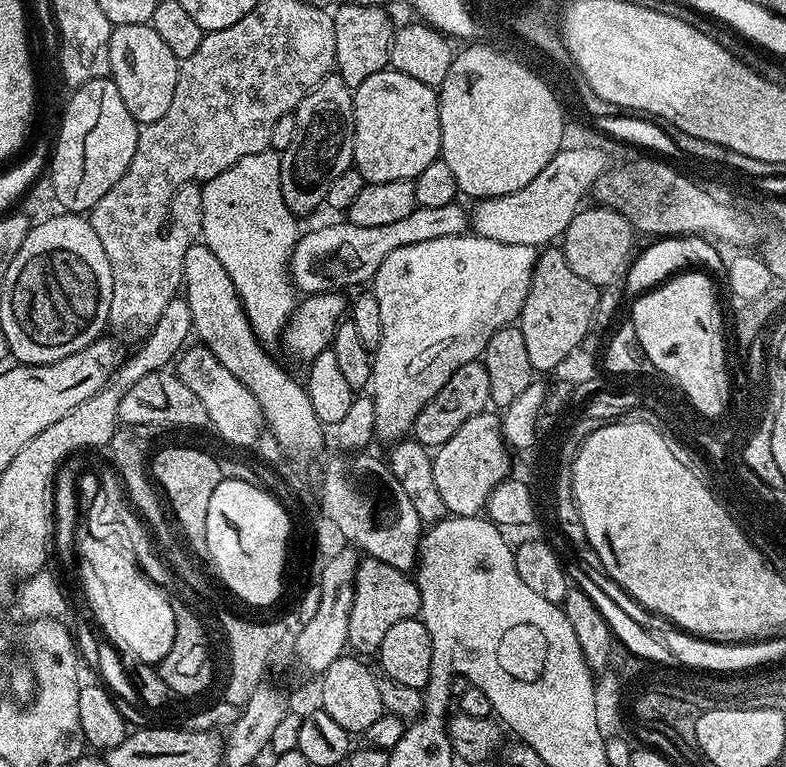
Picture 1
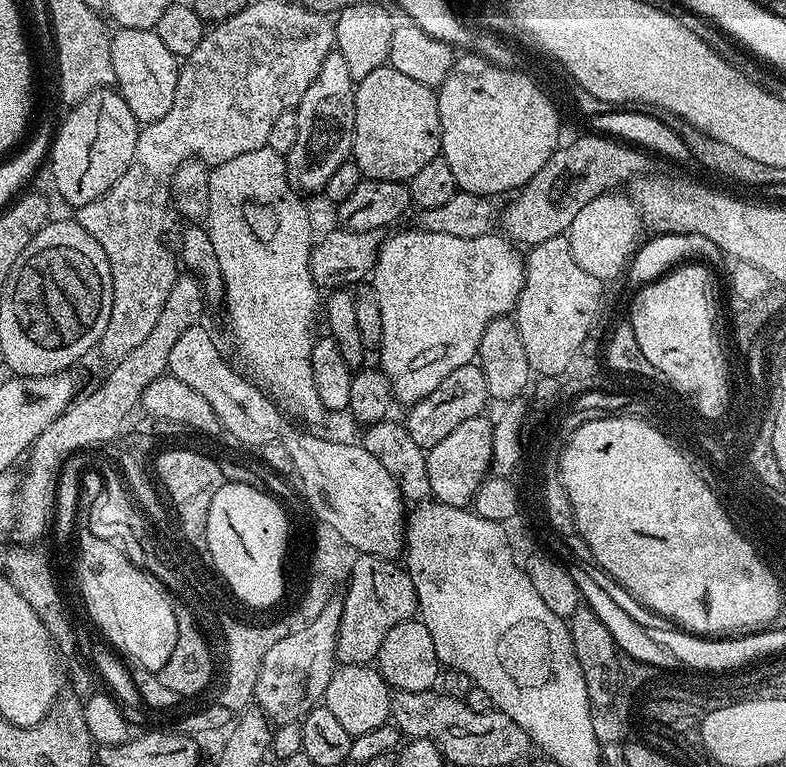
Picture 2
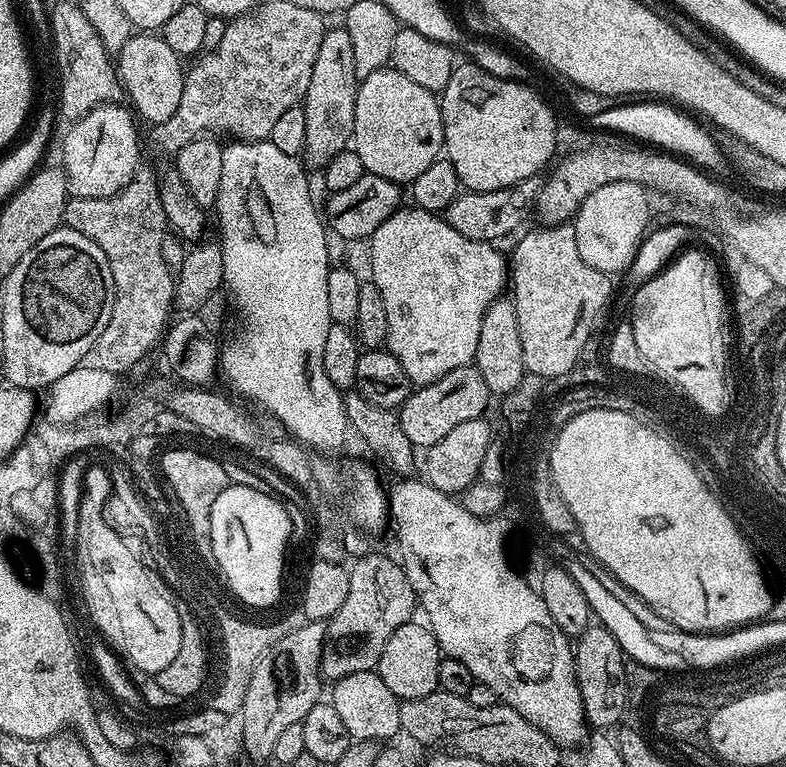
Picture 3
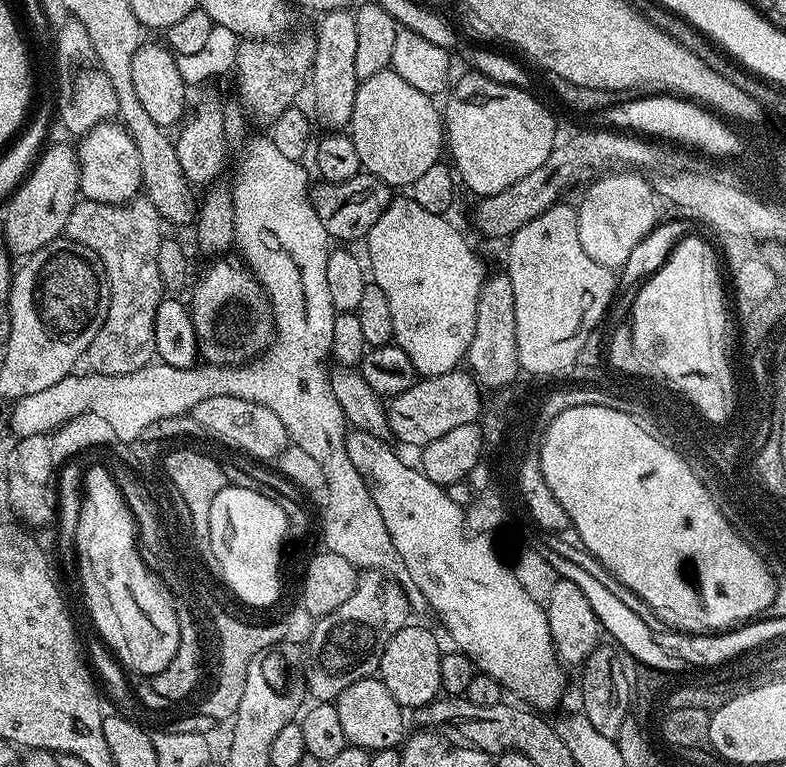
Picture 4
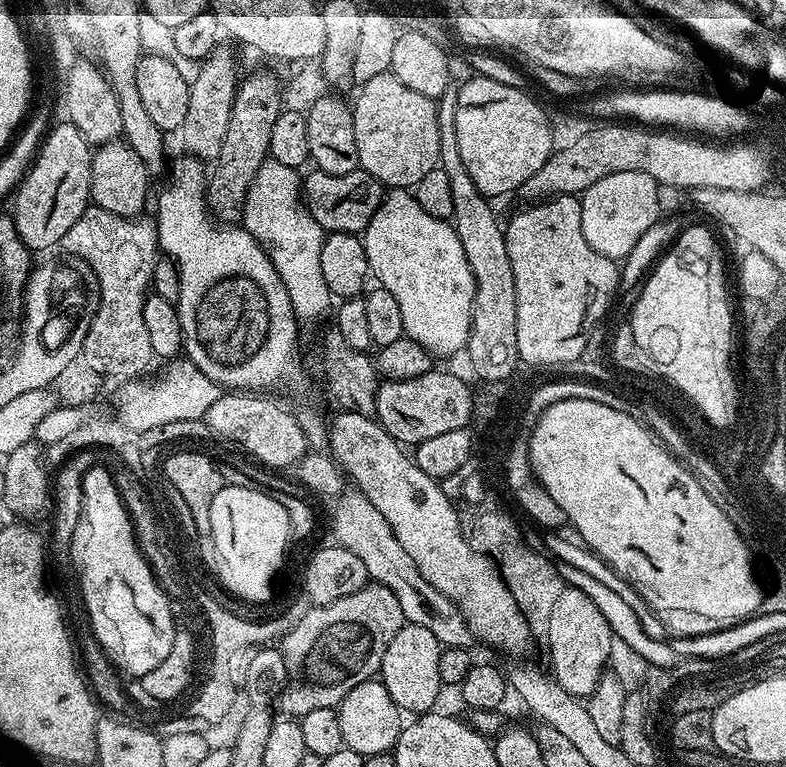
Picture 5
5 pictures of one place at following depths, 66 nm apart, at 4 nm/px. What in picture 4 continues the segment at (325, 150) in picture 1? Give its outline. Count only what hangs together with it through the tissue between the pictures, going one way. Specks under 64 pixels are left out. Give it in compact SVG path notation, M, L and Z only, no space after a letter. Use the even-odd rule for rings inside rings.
M339 8L333 12L323 13L319 17L320 25L314 31L316 49L312 59L310 88L316 99L315 119L325 124L328 130L344 130L352 123L354 98L360 89L360 81L354 74L354 50L358 46L356 17L348 8Z

